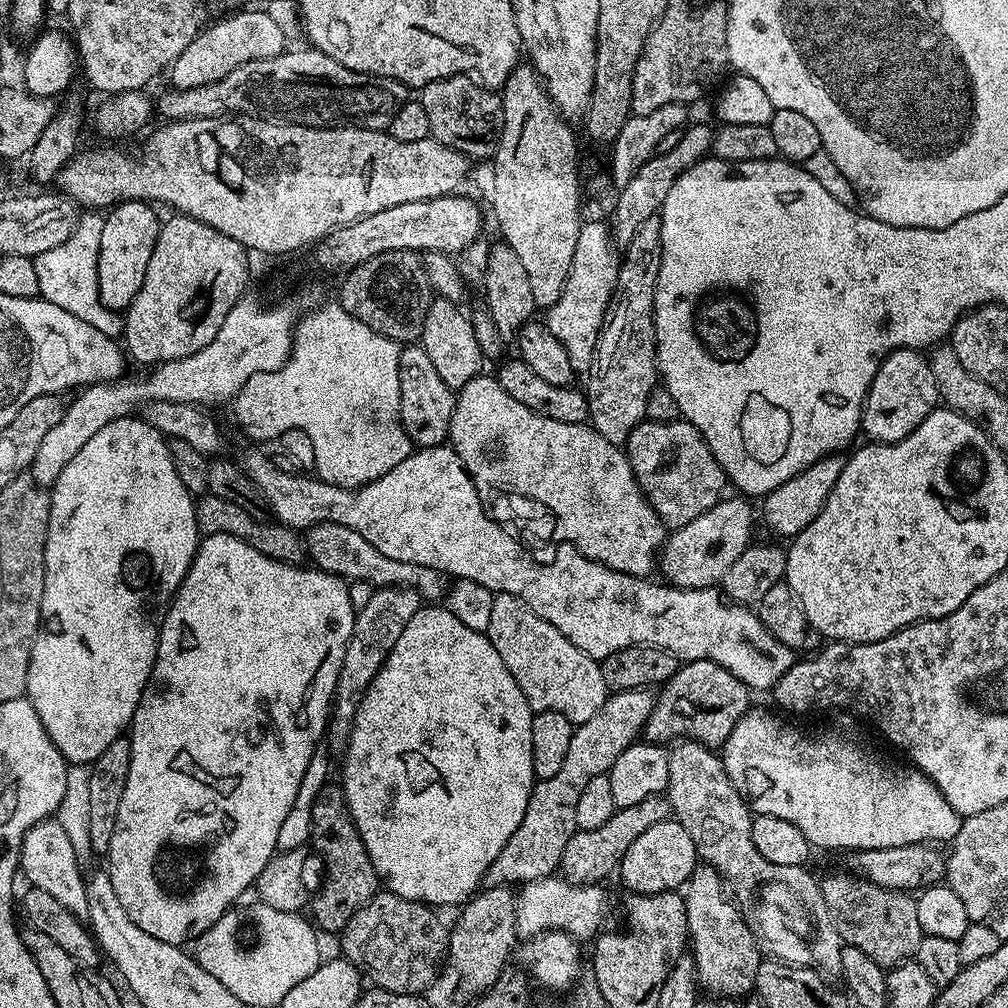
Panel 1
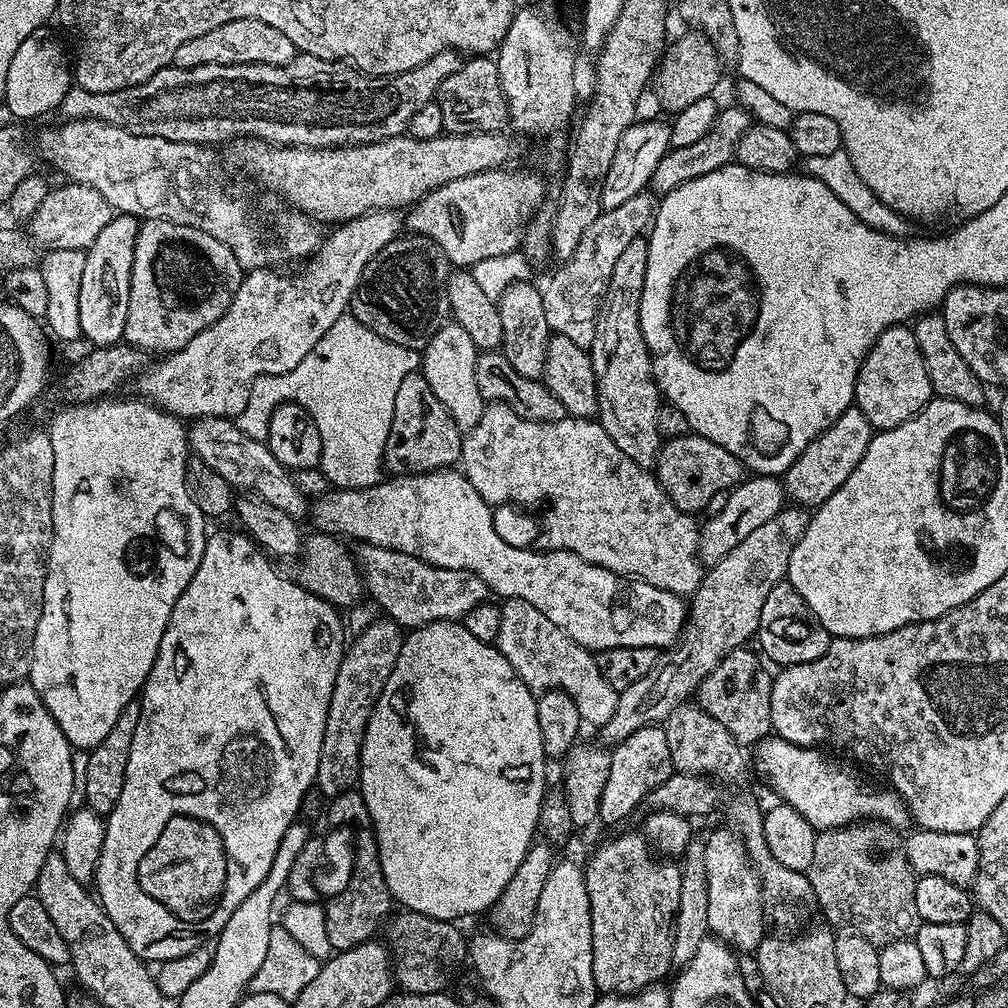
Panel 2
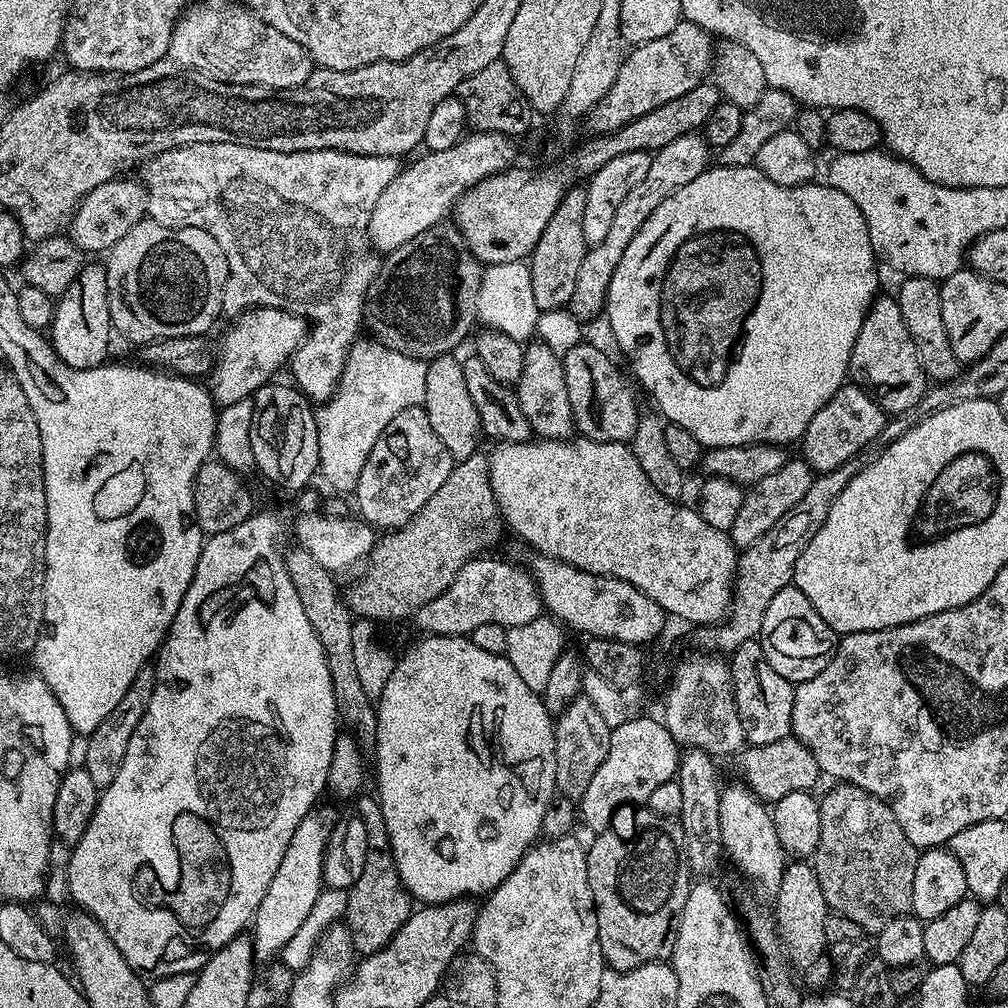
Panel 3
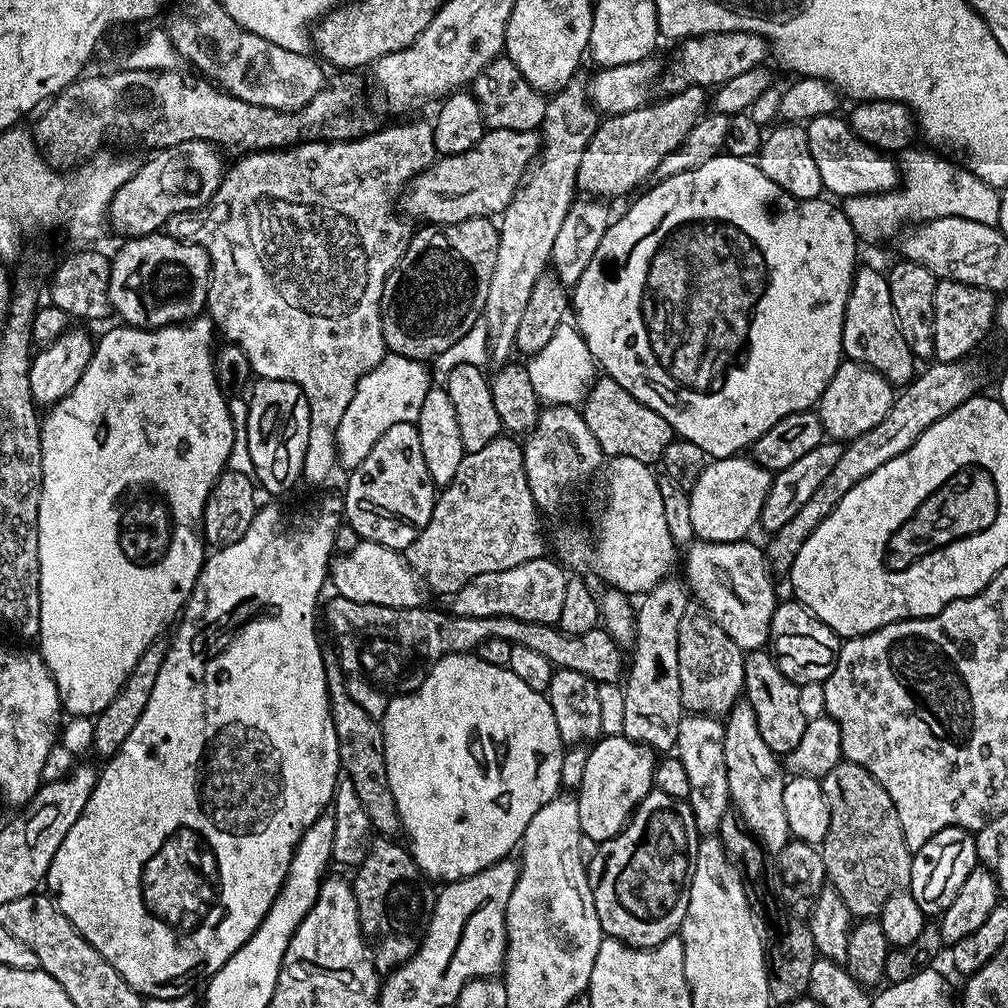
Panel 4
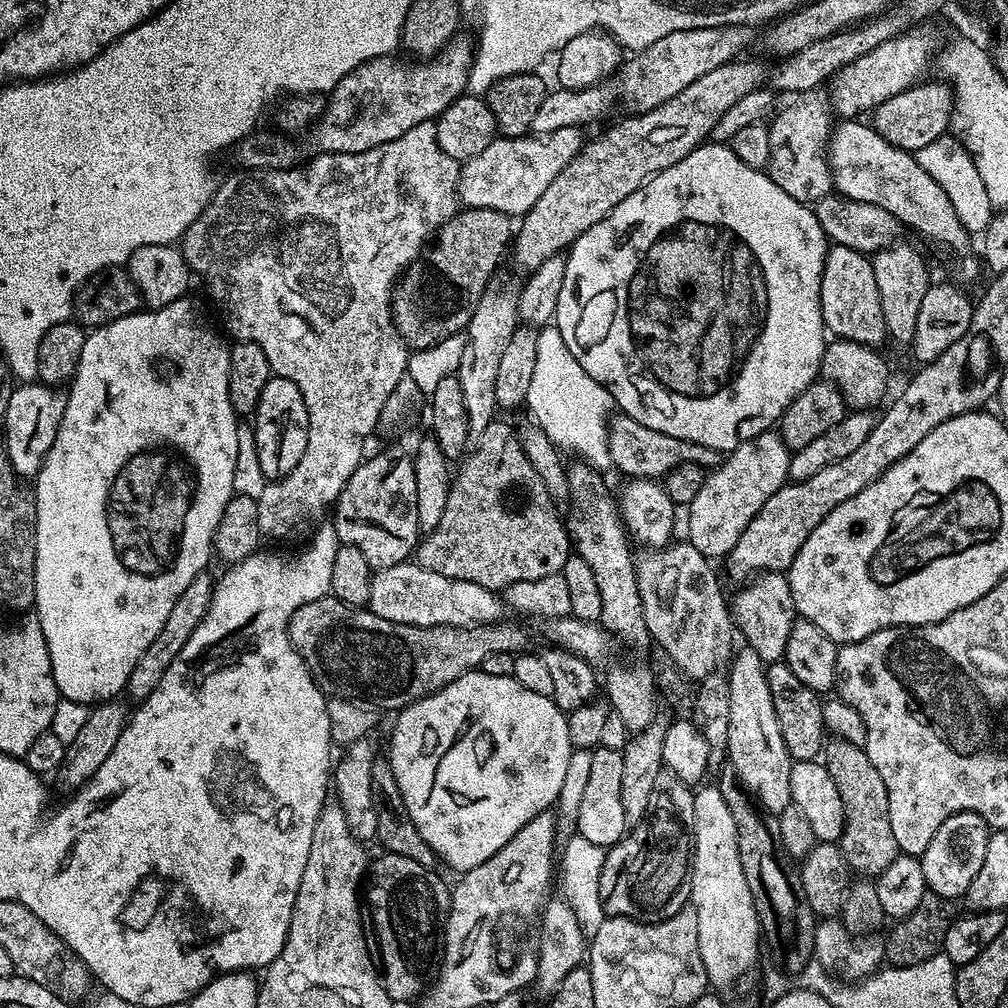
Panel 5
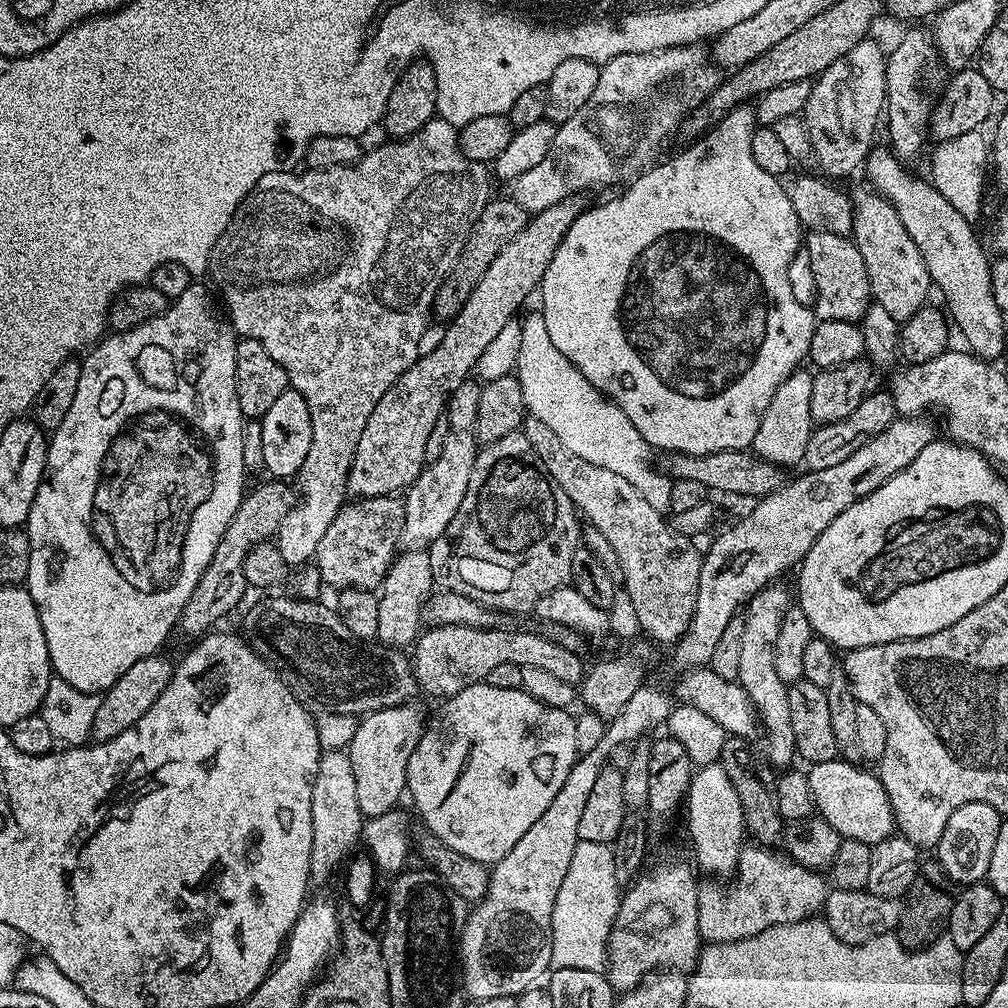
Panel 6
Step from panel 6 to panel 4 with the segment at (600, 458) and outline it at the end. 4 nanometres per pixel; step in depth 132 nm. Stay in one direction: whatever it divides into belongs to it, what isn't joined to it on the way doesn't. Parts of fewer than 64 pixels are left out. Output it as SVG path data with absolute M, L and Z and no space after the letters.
M565 322L554 330L550 342L538 350L527 361L526 367L530 374L530 382L538 398L545 405L568 404L580 406L584 403L584 397L588 395L588 389L592 387L593 380L598 374L598 365L590 354L582 334L576 329L575 323Z

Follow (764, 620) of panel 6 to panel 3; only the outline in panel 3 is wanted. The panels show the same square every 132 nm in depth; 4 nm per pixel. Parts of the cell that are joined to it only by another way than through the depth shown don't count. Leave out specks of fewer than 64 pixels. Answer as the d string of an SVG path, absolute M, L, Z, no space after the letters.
M737 782L737 784L725 783L720 790L718 823L721 826L724 856L727 859L732 859L732 864L736 867L733 869L748 881L757 896L761 898L775 898L778 894L778 885L782 882L786 853L782 850L782 842L778 842L778 834L774 831L774 822L772 821L769 805L757 798L748 789L747 784L743 782Z

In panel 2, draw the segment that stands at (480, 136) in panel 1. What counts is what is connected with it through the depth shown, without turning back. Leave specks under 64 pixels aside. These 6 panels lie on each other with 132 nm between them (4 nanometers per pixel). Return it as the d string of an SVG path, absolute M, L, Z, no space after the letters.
M476 54L465 59L450 78L446 78L436 91L435 101L442 110L443 131L454 134L482 134L499 132L509 123L506 98L500 89L498 66L488 54Z

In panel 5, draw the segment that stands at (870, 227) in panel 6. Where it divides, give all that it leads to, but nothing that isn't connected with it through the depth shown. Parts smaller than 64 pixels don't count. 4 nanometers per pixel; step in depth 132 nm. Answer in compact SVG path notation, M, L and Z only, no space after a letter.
M897 242L871 257L874 279L878 281L878 298L882 298L882 318L886 318L889 337L904 346L911 345L914 329L918 327L918 310L922 307L922 297L926 295L930 283L928 268L916 248Z

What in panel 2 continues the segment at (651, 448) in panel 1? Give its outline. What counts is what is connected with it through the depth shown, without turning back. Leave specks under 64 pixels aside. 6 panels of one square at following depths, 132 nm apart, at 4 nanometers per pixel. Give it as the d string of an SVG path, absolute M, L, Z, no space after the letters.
M689 434L673 436L661 443L654 475L678 510L700 514L704 507L711 505L716 495L727 493L745 479L746 469L738 458L734 458L734 454L730 454L730 450L726 450L726 446L710 442L710 438Z

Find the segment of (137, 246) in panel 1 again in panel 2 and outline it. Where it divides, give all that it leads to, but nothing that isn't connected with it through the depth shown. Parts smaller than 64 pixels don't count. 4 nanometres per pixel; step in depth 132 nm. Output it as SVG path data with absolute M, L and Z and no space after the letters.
M113 215L110 222L99 232L98 238L85 251L85 265L82 280L78 285L78 319L81 322L81 337L89 345L101 348L118 344L124 340L126 330L126 310L130 306L130 270L134 262L134 246L141 221L135 216Z

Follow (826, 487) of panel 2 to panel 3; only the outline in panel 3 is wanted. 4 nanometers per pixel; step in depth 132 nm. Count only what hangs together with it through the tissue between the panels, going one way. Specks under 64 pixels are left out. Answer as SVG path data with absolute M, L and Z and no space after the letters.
M846 382L836 391L834 398L830 398L814 418L810 418L810 426L806 426L802 437L802 458L812 467L813 473L838 470L838 466L857 459L867 444L874 443L876 439L879 441L883 437L885 423L886 414L878 402L874 402L874 398L870 398L870 394L858 385Z

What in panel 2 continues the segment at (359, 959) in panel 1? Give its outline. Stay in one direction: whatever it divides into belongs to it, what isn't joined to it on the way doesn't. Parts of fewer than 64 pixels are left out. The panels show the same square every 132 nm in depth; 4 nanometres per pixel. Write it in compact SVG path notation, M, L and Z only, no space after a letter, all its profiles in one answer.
M400 910L391 917L387 928L389 940L387 943L394 953L394 980L399 987L401 984L404 992L414 994L443 992L449 987L447 984L451 982L452 975L463 964L465 967L469 941L466 936L464 940L463 934L456 929L459 927L453 921Z

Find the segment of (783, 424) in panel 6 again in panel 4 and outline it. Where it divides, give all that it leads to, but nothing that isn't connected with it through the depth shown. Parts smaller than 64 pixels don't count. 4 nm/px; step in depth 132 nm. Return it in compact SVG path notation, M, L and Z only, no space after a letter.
M735 456L726 459L713 459L704 468L702 475L689 489L690 522L694 527L695 537L701 541L730 542L745 539L752 528L759 523L762 506L769 494L773 475L748 456Z

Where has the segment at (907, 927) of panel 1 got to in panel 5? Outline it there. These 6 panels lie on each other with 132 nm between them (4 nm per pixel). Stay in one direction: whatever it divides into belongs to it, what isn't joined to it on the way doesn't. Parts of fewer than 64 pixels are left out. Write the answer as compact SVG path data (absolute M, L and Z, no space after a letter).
M835 738L829 739L822 749L822 763L834 778L834 786L838 786L838 794L844 806L844 833L839 838L839 846L846 858L849 869L864 878L875 878L901 855L898 842L894 842L894 830L890 827L890 798L886 794L886 782L882 782L882 774L874 770L874 762L864 753L863 747L854 742L846 742Z

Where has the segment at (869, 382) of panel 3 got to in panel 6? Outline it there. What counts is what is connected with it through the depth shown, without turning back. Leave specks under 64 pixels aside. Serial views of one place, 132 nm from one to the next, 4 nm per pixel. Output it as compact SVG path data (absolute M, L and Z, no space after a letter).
M808 232L806 252L807 248L808 268L812 271L812 284L816 287L815 319L817 321L837 320L851 324L857 323L864 317L864 312L872 300L872 287L866 278L866 262L862 262L862 254L858 254L858 246L847 236L839 236L829 232Z

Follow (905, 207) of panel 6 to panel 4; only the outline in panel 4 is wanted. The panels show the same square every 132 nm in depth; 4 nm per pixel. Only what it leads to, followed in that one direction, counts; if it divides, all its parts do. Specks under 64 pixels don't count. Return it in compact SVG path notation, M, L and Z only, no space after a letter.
M836 114L820 115L807 121L804 128L807 146L810 147L810 154L817 163L818 174L824 183L824 192L833 197L837 196L836 198L891 192L900 180L899 165L891 157L883 156L858 139L847 121L843 117L838 117Z

